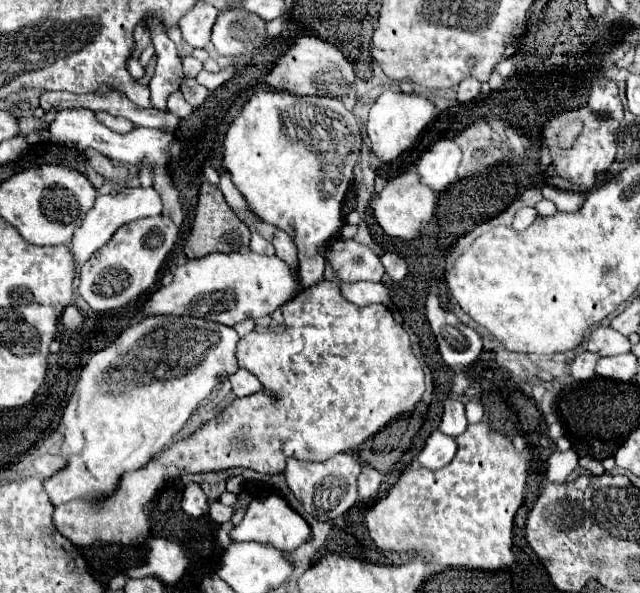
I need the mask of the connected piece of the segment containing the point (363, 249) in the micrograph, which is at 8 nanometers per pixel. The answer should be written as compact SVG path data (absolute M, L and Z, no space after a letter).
M339 238L331 244L327 260L341 282L381 282L381 276L385 274L379 256L371 248L347 238Z

